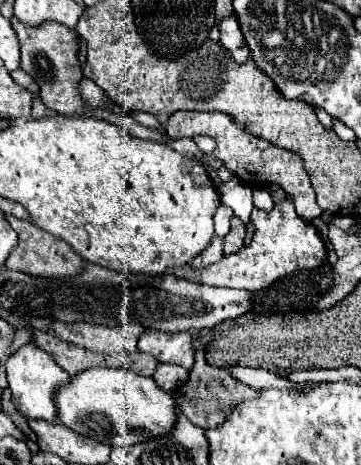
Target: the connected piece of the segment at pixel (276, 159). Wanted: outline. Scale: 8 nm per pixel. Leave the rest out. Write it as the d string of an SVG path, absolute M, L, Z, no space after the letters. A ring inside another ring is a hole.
M177 111L175 115L171 115L171 119L167 119L165 135L169 135L171 139L183 139L183 137L195 137L195 135L207 135L207 137L215 139L215 143L217 143L215 157L221 159L223 165L227 169L231 169L247 185L277 183L279 187L283 187L287 193L293 195L295 209L299 211L299 215L303 219L311 221L313 217L321 215L321 209L315 203L315 191L311 187L311 179L309 179L309 175L303 167L303 159L299 155L295 155L293 151L287 151L283 147L277 147L277 145L273 145L265 139L259 139L259 137L251 135L249 131L239 127L239 123L235 123L231 119L231 115L219 113L219 111L213 111L213 113L207 113L207 111Z

